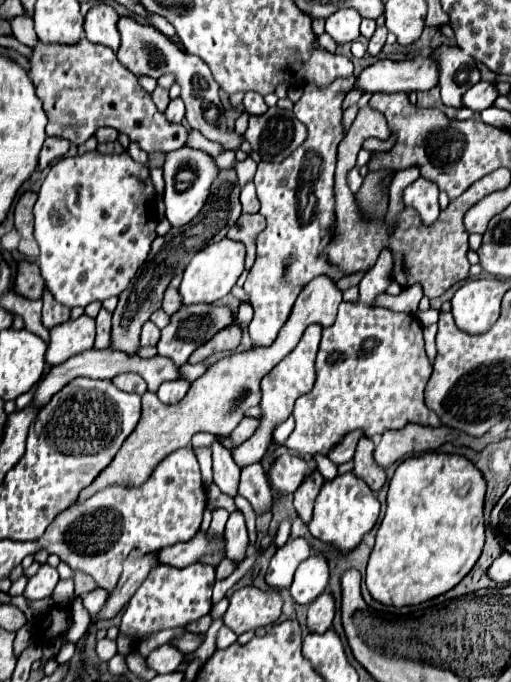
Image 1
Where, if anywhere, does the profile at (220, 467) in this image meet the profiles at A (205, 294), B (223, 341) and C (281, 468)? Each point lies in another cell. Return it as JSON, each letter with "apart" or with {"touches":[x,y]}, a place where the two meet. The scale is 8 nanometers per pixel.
{"A":"apart","B":"apart","C":"apart"}

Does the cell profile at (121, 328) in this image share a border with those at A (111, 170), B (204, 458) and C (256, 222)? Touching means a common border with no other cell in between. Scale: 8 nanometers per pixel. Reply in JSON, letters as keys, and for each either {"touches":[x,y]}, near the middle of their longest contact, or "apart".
{"A":{"touches":[138,268]},"B":"apart","C":{"touches":[231,224]}}

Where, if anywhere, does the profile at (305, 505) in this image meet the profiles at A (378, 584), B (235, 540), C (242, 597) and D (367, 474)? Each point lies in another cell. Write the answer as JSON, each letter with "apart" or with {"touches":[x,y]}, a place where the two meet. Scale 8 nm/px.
{"A":"apart","B":"apart","C":"apart","D":"apart"}

